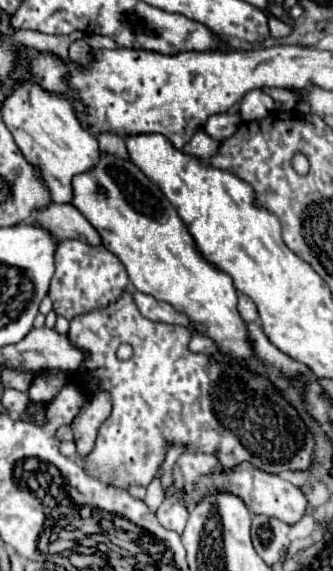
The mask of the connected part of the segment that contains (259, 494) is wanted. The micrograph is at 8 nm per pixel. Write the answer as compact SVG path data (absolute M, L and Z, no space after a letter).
M184 452L178 462L174 464L174 486L172 488L184 488L186 490L186 502L200 502L206 494L216 490L228 490L236 496L240 496L252 514L266 514L274 516L286 524L296 524L306 514L306 496L300 488L296 488L292 482L262 472L254 468L252 464L244 462L236 466L234 470L222 470L216 456L210 454L190 454Z

